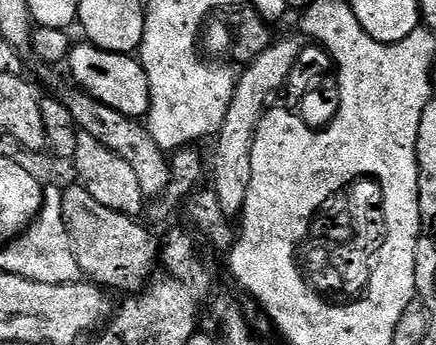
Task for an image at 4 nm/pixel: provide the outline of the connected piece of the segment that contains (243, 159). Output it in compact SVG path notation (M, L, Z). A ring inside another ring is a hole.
M283 39L272 42L261 57L242 68L235 84L235 92L229 105L229 113L225 113L225 121L221 125L215 143L215 156L209 159L209 183L213 188L221 209L228 217L235 217L242 212L245 197L249 193L249 180L253 178L253 141L273 96L288 86L296 63L301 58L299 43L295 39Z

